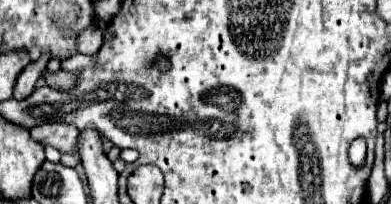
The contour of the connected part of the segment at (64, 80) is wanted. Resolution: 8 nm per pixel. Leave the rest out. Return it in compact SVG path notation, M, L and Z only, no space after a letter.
M56 71L56 73L42 73L42 77L46 79L46 85L60 89L60 91L68 91L70 83L76 83L76 73L70 71Z

